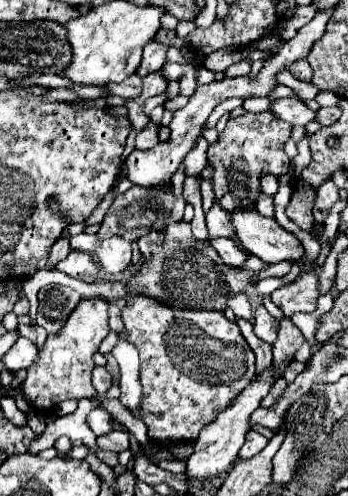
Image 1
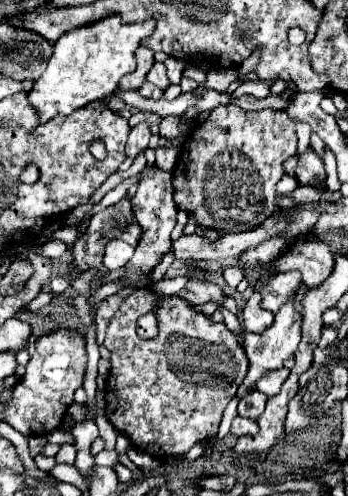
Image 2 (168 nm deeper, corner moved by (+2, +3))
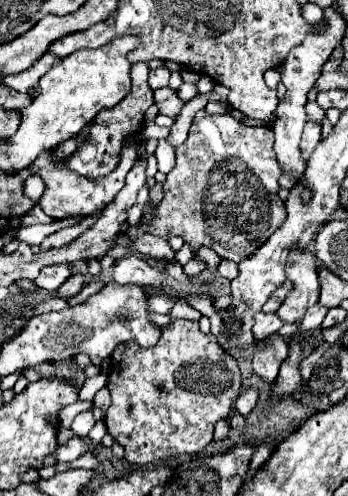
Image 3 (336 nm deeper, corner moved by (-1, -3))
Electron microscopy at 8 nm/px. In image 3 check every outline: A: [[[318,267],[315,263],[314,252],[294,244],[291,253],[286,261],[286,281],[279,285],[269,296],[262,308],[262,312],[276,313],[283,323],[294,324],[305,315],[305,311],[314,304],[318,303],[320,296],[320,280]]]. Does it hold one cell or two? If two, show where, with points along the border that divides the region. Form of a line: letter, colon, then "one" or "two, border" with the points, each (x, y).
A: two, border (286, 281), (290, 283), (291, 287), (277, 308), (276, 313)

